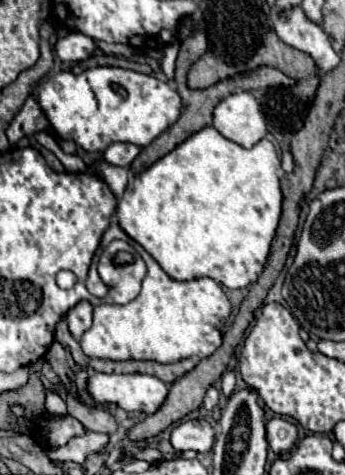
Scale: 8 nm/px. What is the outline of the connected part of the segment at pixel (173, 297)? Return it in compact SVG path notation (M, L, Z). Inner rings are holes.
M112 221L102 235L102 247L114 239L128 241L146 261L148 273L142 281L140 295L126 305L98 305L94 307L92 327L82 335L80 347L88 357L126 361L148 359L158 363L174 363L186 357L200 359L212 355L222 344L220 329L230 315L230 301L222 287L210 277L198 277L190 281L176 281L168 277L154 257L136 241L132 241L122 227Z

